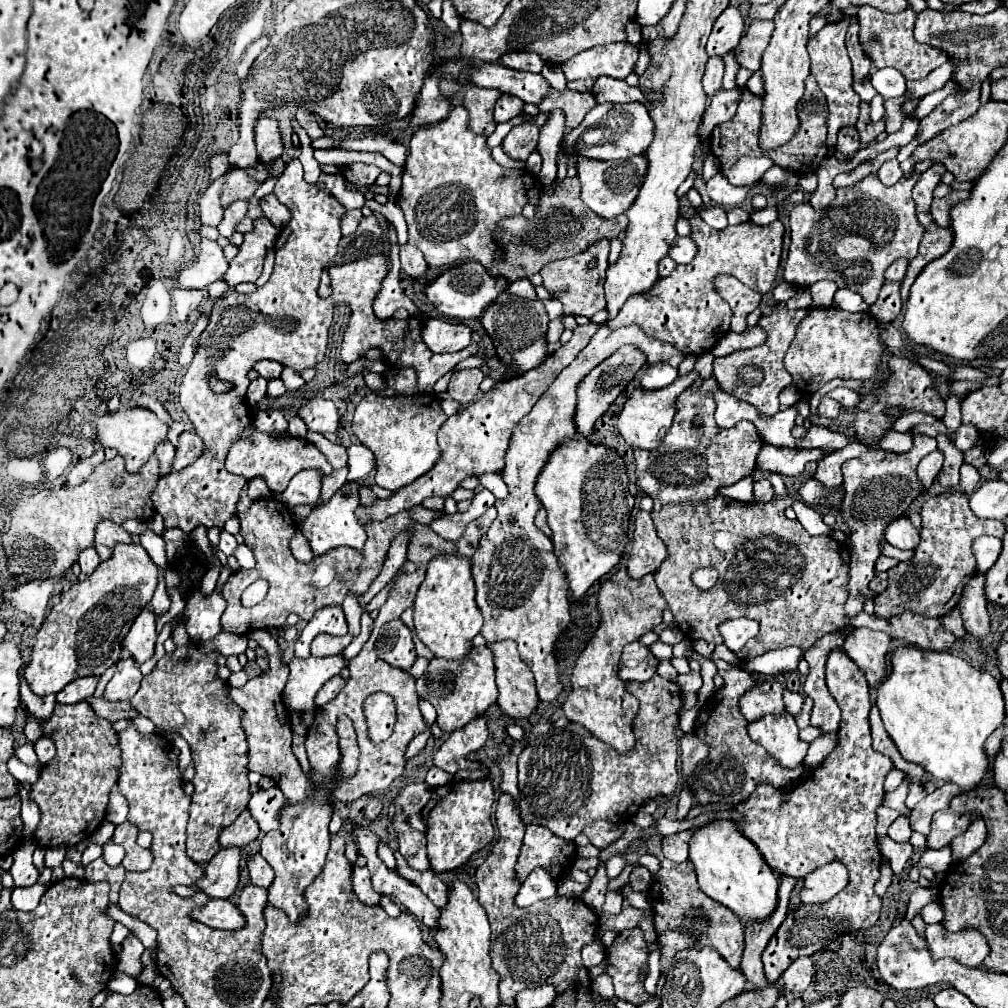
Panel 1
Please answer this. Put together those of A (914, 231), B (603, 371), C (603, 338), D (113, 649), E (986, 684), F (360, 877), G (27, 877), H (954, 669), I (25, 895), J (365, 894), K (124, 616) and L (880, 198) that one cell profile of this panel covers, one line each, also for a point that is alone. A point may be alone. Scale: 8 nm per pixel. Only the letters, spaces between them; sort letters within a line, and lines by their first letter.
A L
B
C
D K
E H
F J
G
I

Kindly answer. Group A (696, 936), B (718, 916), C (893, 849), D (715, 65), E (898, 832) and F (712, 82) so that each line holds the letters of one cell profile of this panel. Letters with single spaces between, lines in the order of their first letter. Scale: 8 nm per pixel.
A B
C
D F
E

